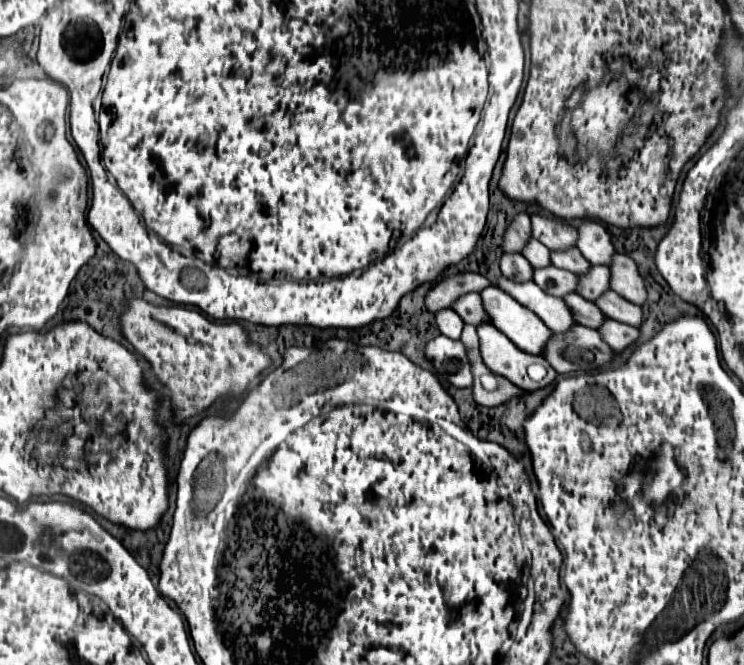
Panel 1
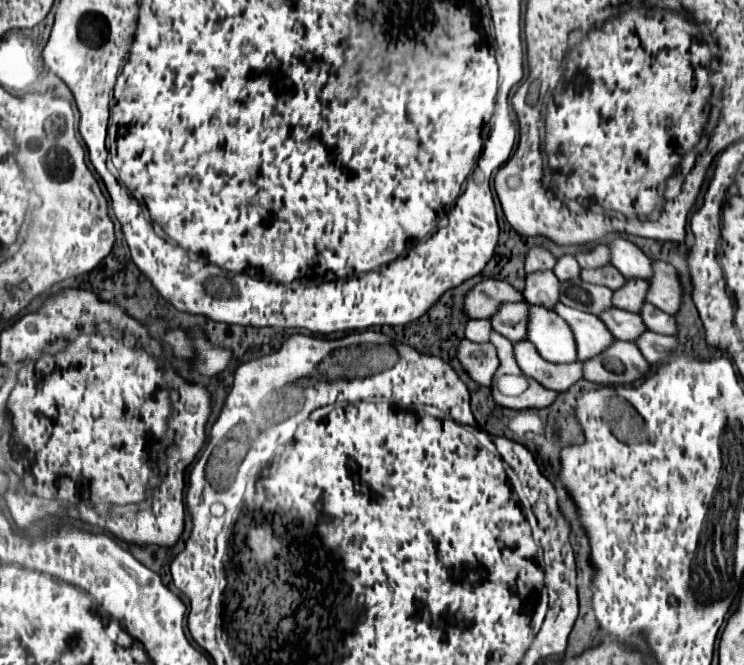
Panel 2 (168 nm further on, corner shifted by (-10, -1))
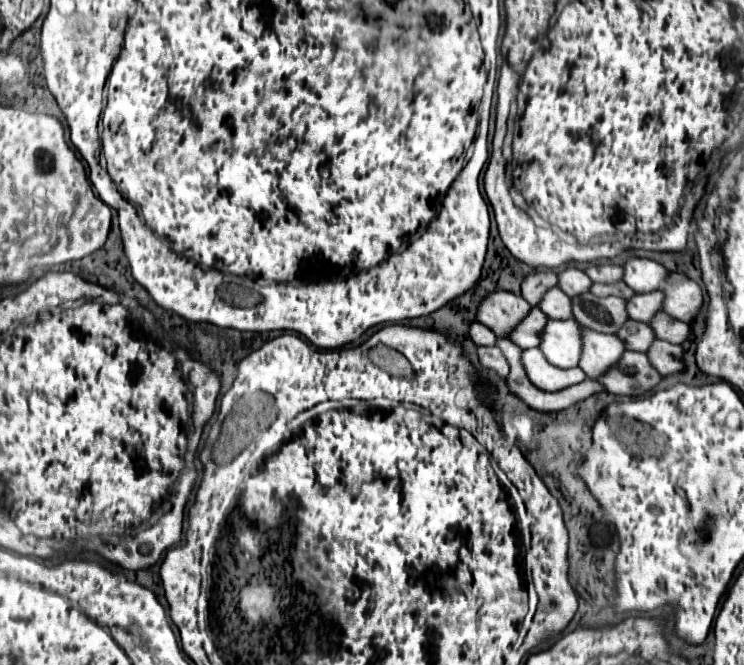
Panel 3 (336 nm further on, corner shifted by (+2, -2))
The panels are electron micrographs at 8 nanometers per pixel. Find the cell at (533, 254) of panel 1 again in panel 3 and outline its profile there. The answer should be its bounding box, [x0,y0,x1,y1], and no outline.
[558,268,592,296]

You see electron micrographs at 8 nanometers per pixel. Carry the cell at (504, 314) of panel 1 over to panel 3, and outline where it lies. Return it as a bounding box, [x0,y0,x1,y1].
[540,320,580,368]

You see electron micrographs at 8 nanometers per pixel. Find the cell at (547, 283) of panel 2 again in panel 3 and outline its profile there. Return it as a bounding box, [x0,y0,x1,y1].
[538,288,572,318]

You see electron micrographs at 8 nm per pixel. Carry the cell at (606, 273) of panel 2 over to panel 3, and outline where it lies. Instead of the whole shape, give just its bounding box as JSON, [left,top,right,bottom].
[590,280,632,298]

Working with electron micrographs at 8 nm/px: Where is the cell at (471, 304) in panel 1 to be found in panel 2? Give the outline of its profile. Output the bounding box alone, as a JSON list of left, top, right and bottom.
[490,303,528,343]

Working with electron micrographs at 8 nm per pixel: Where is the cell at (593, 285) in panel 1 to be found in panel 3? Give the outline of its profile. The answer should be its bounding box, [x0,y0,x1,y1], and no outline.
[626,290,664,322]

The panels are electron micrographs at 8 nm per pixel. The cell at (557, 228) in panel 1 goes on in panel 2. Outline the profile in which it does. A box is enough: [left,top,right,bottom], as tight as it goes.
[576,245,610,269]

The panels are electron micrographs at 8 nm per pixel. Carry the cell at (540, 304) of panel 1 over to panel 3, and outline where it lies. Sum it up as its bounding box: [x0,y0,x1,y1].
[578,326,626,378]

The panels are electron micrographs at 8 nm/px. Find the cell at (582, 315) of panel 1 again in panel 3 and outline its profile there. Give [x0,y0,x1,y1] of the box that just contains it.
[616,320,656,352]

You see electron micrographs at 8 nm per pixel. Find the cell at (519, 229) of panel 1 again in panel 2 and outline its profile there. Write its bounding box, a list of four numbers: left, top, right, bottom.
[526,247,556,273]

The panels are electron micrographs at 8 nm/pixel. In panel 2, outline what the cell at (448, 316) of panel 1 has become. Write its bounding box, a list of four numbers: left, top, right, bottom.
[466,319,492,343]

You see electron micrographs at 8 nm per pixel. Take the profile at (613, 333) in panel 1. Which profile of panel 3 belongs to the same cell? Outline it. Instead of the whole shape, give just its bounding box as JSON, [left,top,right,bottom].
[646,340,684,376]

